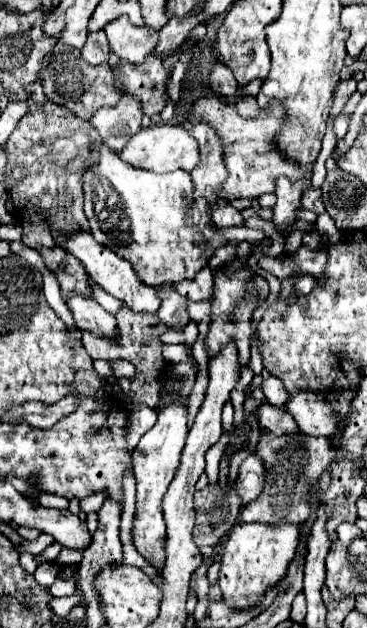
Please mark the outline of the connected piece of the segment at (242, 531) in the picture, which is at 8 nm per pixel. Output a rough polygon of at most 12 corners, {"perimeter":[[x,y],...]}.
{"perimeter":[[238,522],[218,584],[236,608],[284,578],[298,524]]}

